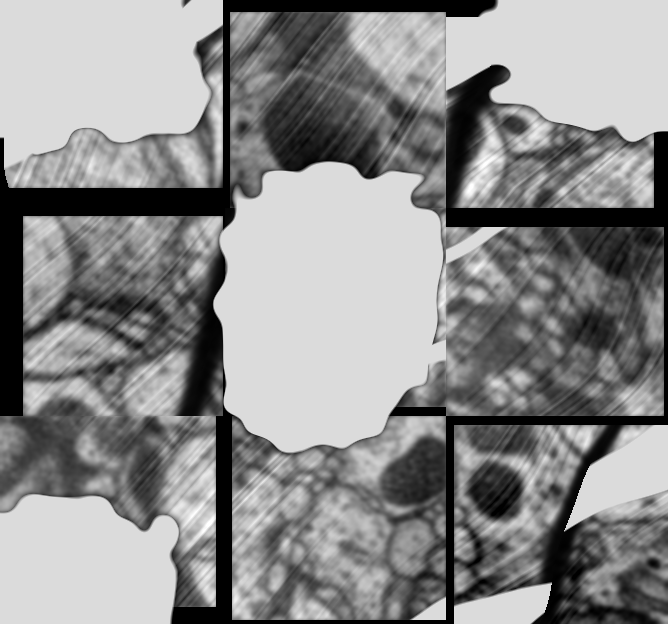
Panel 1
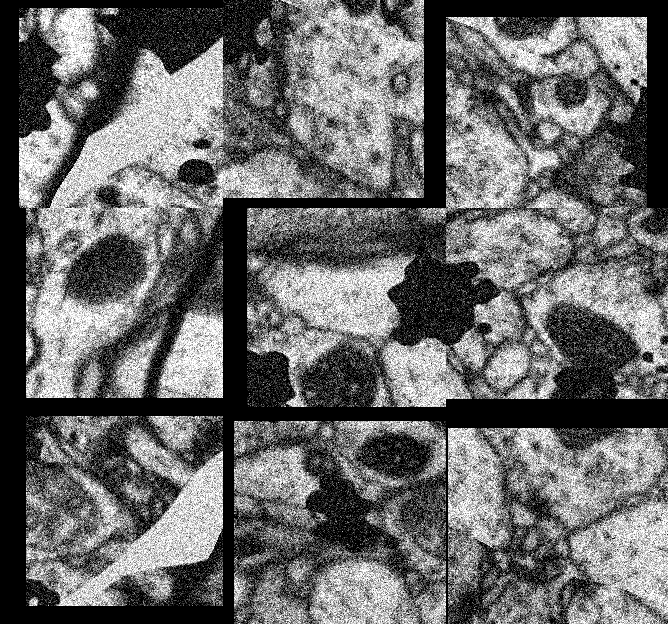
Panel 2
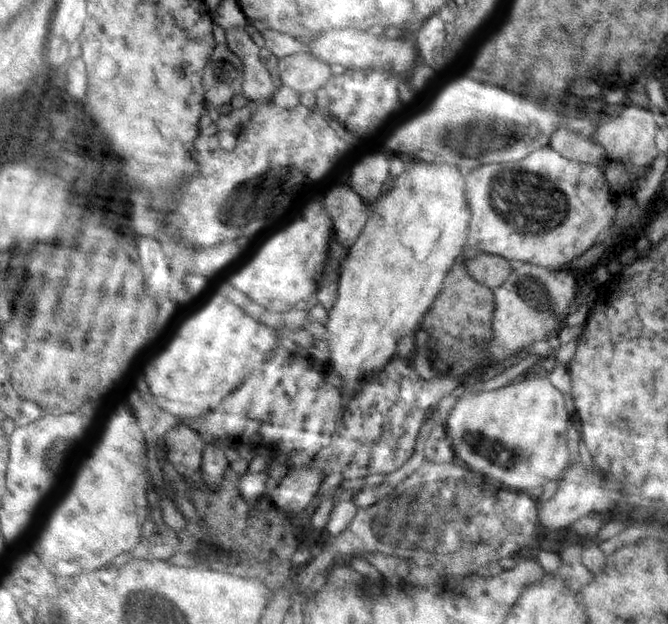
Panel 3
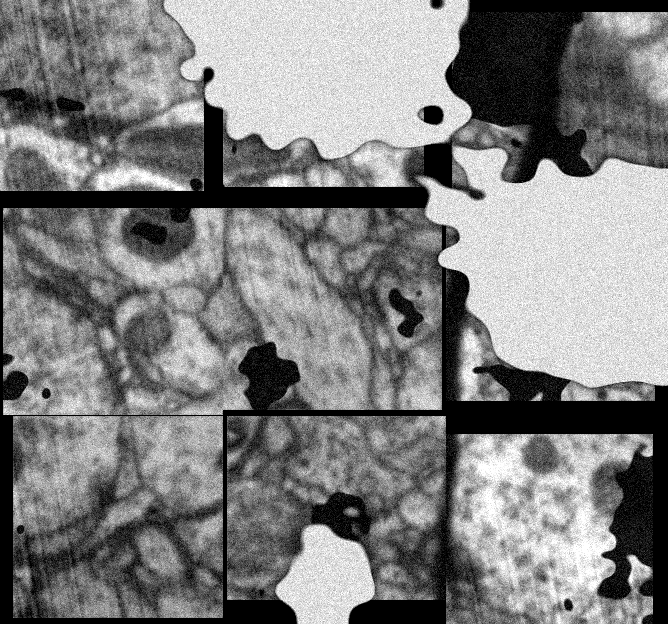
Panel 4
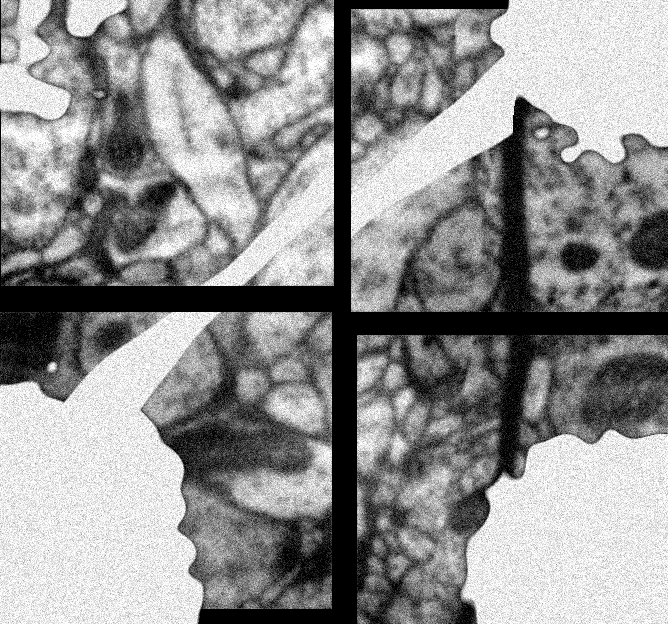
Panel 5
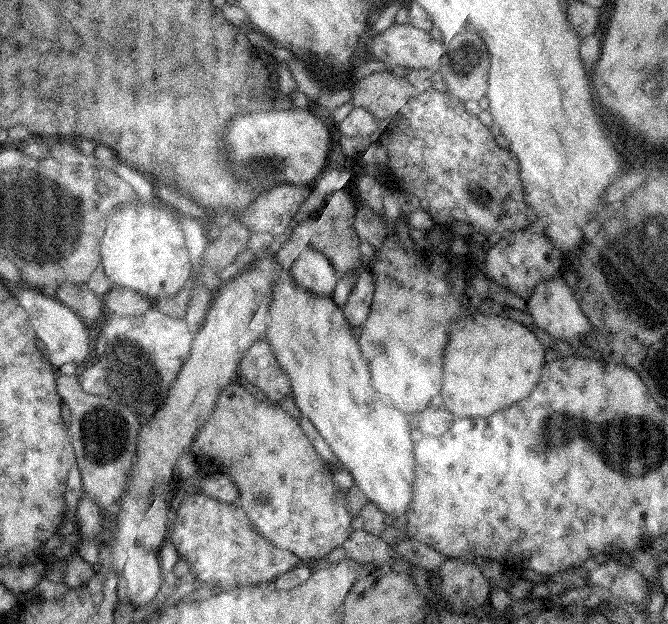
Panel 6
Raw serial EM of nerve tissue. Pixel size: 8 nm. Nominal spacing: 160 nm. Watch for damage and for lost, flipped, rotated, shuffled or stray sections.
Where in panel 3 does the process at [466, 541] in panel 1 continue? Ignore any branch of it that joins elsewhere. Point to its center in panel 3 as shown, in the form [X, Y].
[346, 210]

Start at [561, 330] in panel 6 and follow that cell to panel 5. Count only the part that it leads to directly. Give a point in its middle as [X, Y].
[534, 388]

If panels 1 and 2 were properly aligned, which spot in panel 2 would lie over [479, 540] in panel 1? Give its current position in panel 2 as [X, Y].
[515, 377]

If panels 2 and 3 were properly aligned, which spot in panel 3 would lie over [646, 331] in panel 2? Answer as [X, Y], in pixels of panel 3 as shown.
[236, 178]

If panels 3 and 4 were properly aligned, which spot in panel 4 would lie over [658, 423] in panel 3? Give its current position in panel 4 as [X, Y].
[38, 440]

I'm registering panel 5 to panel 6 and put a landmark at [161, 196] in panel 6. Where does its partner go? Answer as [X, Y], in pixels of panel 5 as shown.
[187, 413]

